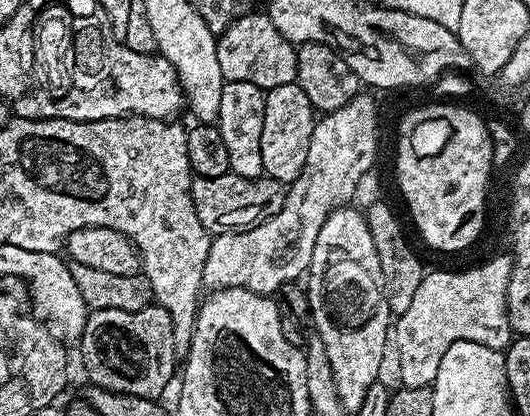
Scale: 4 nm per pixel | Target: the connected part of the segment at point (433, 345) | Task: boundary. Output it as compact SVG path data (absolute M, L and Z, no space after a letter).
M509 256L494 257L475 269L462 269L453 273L450 269L442 269L439 273L427 272L423 276L420 288L412 299L408 311L397 314L396 324L392 329L392 341L398 344L398 373L402 376L401 384L405 387L433 386L436 371L440 371L440 359L444 359L444 351L457 341L484 343L484 347L505 350L512 340L510 316L506 310L506 292L510 282L512 261Z

